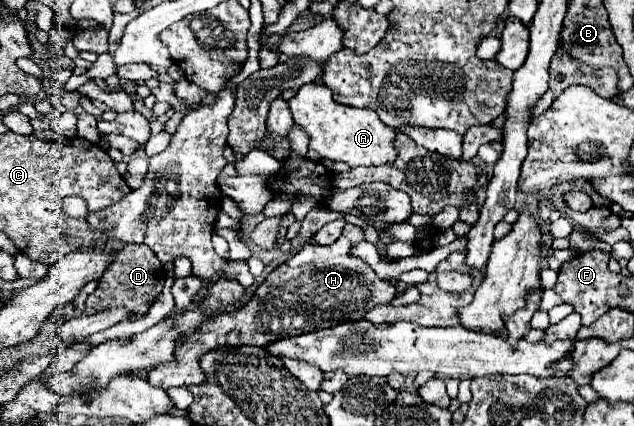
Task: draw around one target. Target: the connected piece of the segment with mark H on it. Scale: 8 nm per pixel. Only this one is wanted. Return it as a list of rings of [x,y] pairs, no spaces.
[[[346,223],[342,235],[332,245],[306,243],[302,251],[286,259],[258,285],[254,297],[242,309],[210,315],[210,323],[202,323],[202,327],[198,327],[198,335],[182,339],[184,343],[178,343],[174,363],[164,363],[150,369],[148,383],[164,389],[190,387],[204,381],[198,357],[212,351],[214,347],[240,343],[268,347],[278,339],[362,319],[364,313],[374,305],[388,305],[396,295],[396,287],[378,279],[364,261],[350,257],[348,253],[350,245],[358,243],[360,239],[362,229]]]

